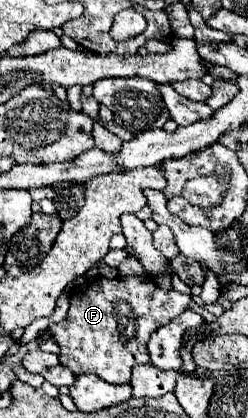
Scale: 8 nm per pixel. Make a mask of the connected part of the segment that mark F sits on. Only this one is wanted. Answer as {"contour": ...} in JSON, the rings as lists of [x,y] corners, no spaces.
{"contour":[[[96,277],[92,281],[86,281],[74,287],[70,295],[70,309],[66,319],[60,323],[52,323],[46,331],[60,345],[60,363],[64,367],[70,367],[76,375],[96,373],[104,381],[124,385],[124,383],[130,383],[132,369],[136,365],[150,363],[146,345],[152,331],[168,323],[172,317],[178,317],[180,313],[184,313],[188,305],[190,305],[190,295],[182,295],[174,289],[164,291],[150,277],[116,277],[116,279]]]}

